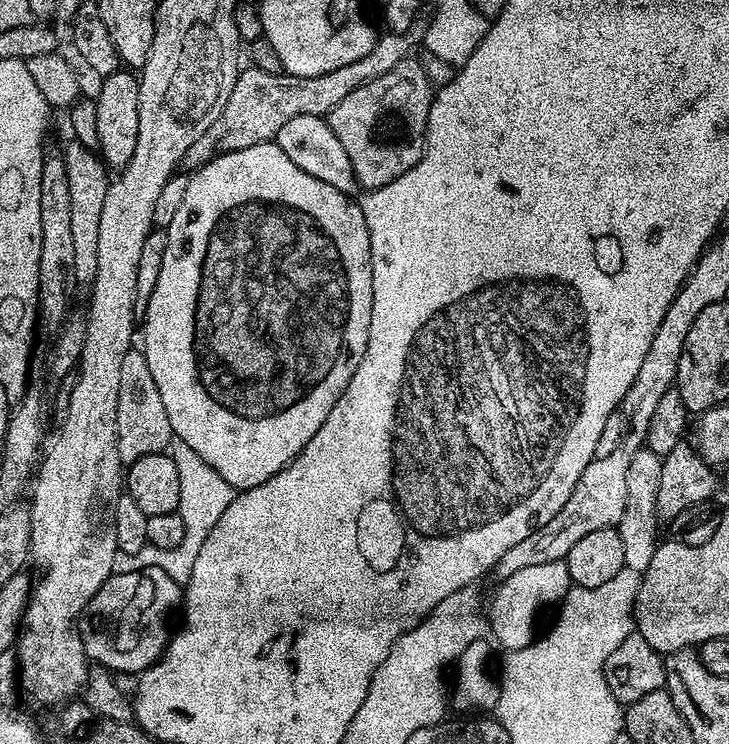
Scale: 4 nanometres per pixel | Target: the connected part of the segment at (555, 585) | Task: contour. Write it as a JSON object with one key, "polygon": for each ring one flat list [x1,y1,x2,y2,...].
{"polygon":[[565,559,526,566,515,574,503,577,500,584,491,602,488,602,486,620,491,639,494,642,496,640,506,652,531,644,536,634,534,622,540,608,552,602,559,603,572,587,568,563]]}

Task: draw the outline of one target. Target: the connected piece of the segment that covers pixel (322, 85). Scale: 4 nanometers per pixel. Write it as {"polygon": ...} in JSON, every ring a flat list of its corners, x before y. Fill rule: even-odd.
{"polygon":[[417,22,409,32,394,34,385,31,374,42,370,54,366,58,358,58,358,62,349,62,346,66,338,66,338,70,330,70,330,74,317,76,290,76,287,74,266,74,266,70,258,70,251,66,241,71,236,79,234,90,230,90,230,102,210,122,210,130,186,150,183,158,189,169,195,170,202,164,208,164,212,157,221,152,233,152,250,146,258,146,275,141,278,130,290,122,290,118,298,118,302,114,327,117,329,112,346,98,358,86,366,86,366,82,374,82,374,78,382,78,382,74,394,70,398,62,409,59,413,55,412,47,419,45,424,39,425,25]]}

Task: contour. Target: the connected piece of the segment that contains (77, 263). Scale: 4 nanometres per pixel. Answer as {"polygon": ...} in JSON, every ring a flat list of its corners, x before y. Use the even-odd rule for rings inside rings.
{"polygon":[[75,140,69,142,62,151,69,179,70,231,73,237,75,278,79,285,88,286,97,272,99,221,102,219,102,207,106,200,110,176,107,176,107,167,93,149]]}

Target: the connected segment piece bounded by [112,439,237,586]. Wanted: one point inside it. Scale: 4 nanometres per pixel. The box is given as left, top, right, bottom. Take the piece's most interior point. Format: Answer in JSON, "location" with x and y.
{"location":[204,494]}

